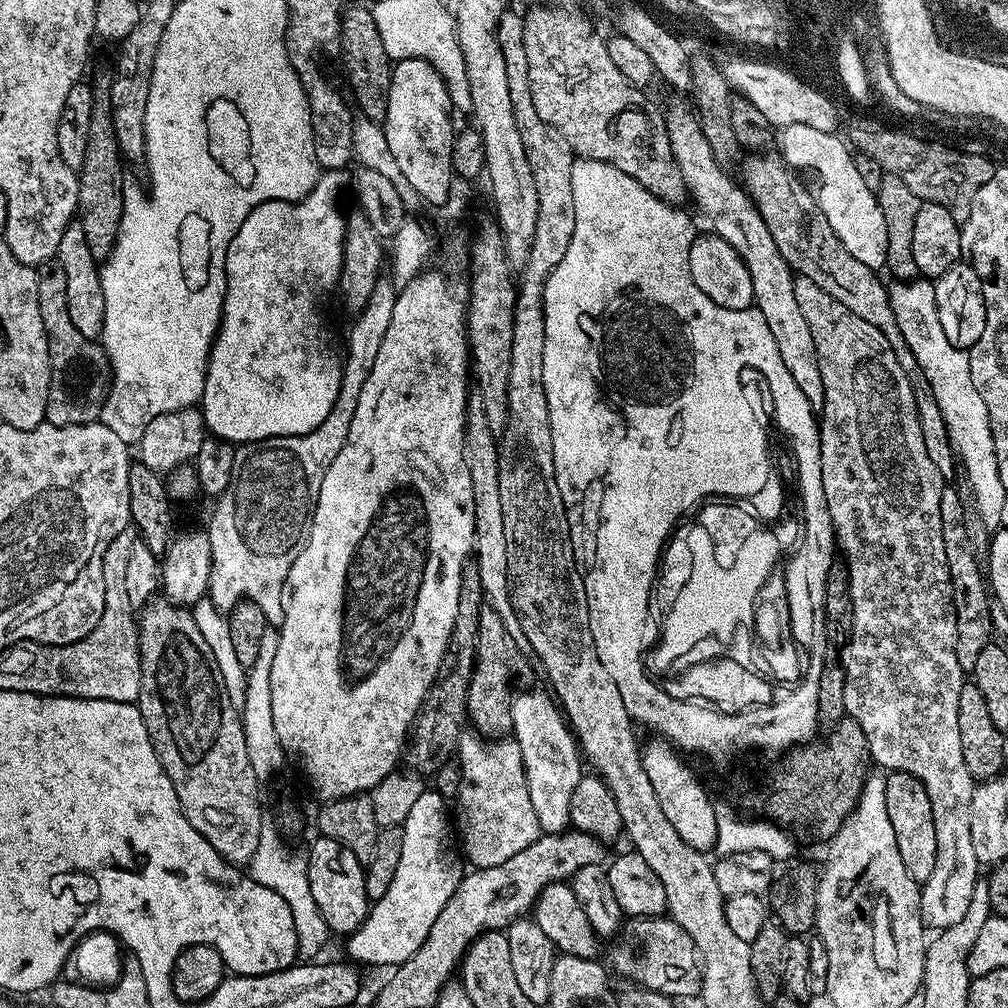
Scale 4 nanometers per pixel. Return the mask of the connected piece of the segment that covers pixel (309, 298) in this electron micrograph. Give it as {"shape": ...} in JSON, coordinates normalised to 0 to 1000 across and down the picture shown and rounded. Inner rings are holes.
{"shape":[[[329,169],[318,170],[315,181],[299,198],[269,198],[260,200],[236,224],[236,232],[226,245],[224,252],[224,264],[222,275],[224,276],[224,288],[222,289],[222,306],[218,309],[218,326],[214,329],[214,337],[210,340],[210,349],[206,352],[206,370],[202,380],[200,394],[200,408],[202,410],[202,424],[215,437],[224,437],[231,442],[248,440],[252,437],[266,437],[270,433],[302,433],[312,428],[327,411],[331,399],[335,395],[335,387],[341,370],[339,349],[329,342],[325,329],[321,326],[321,317],[313,311],[313,301],[317,298],[317,290],[325,290],[337,281],[337,269],[341,259],[341,228],[343,214],[337,211],[337,198],[333,195],[333,175]]]}

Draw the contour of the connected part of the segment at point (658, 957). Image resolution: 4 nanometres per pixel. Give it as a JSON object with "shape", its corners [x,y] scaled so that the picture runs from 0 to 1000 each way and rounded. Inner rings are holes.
{"shape":[[[623,911],[610,930],[607,956],[615,968],[628,977],[655,984],[658,988],[689,989],[694,982],[694,947],[690,945],[688,931],[677,923],[666,911]]]}

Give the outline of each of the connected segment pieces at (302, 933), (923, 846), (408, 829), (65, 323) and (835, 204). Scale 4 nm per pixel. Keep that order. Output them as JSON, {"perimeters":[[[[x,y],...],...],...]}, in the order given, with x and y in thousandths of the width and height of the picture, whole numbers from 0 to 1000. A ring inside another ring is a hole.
{"perimeters":[[[[269,813],[262,814],[257,827],[256,842],[246,858],[246,867],[254,877],[272,883],[284,893],[292,909],[295,947],[299,951],[308,952],[314,949],[312,947],[322,938],[327,932],[327,926],[308,884],[305,854],[301,850],[290,849],[279,832],[281,830],[275,816]]],[[[881,766],[879,769],[879,808],[883,812],[883,819],[887,819],[887,835],[891,839],[891,848],[899,858],[899,867],[907,871],[911,878],[917,878],[927,863],[927,851],[931,851],[931,827],[927,823],[927,804],[923,800],[923,788],[919,788],[919,780],[907,772],[902,766]]],[[[431,782],[422,783],[411,796],[399,818],[399,852],[395,855],[395,863],[391,863],[391,875],[387,875],[387,883],[366,900],[357,922],[344,930],[346,953],[388,961],[402,956],[426,929],[427,921],[456,878],[460,866],[446,804],[442,801],[444,796]]],[[[58,260],[41,262],[36,266],[38,276],[38,312],[46,323],[50,347],[50,387],[46,399],[45,418],[54,423],[81,423],[92,420],[103,403],[109,380],[109,362],[102,340],[85,335],[69,316],[65,304],[65,271]]],[[[785,123],[773,132],[772,143],[774,139],[775,147],[773,150],[779,161],[787,168],[799,167],[802,171],[811,171],[813,174],[813,188],[811,186],[808,193],[813,202],[813,207],[819,212],[819,220],[823,220],[827,232],[831,232],[831,236],[837,241],[839,248],[843,248],[843,252],[847,252],[847,256],[851,256],[851,260],[856,260],[859,264],[873,268],[879,263],[879,216],[875,216],[875,208],[869,199],[868,189],[859,185],[859,181],[851,173],[848,154],[843,150],[842,144],[834,136],[833,140],[831,136],[832,134],[823,131],[816,132],[808,129],[808,125]]]]}

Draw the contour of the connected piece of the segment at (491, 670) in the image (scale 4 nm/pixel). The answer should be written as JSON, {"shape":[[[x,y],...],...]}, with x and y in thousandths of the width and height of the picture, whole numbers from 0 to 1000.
{"shape":[[[480,601],[474,613],[472,659],[466,673],[463,704],[467,721],[477,730],[500,732],[508,726],[508,694],[529,682],[527,658],[529,656],[522,650],[521,644],[516,643],[506,625],[502,625],[502,617],[494,613],[489,603]]]}

